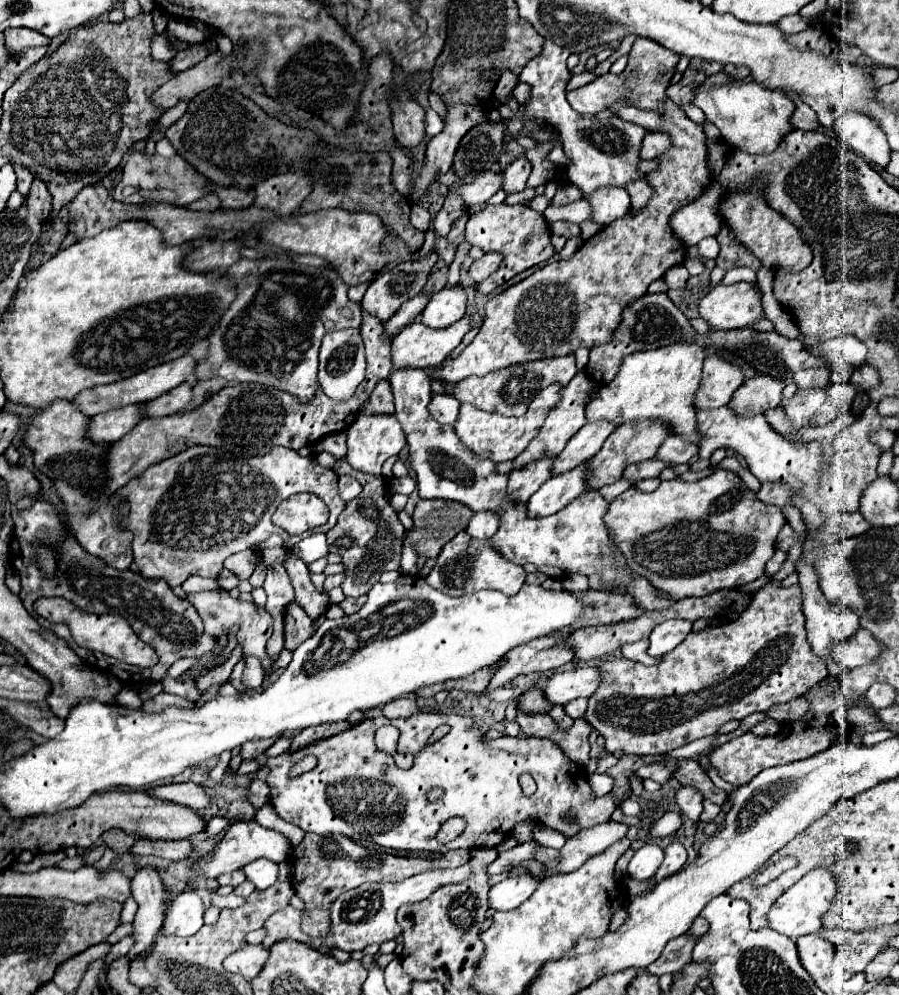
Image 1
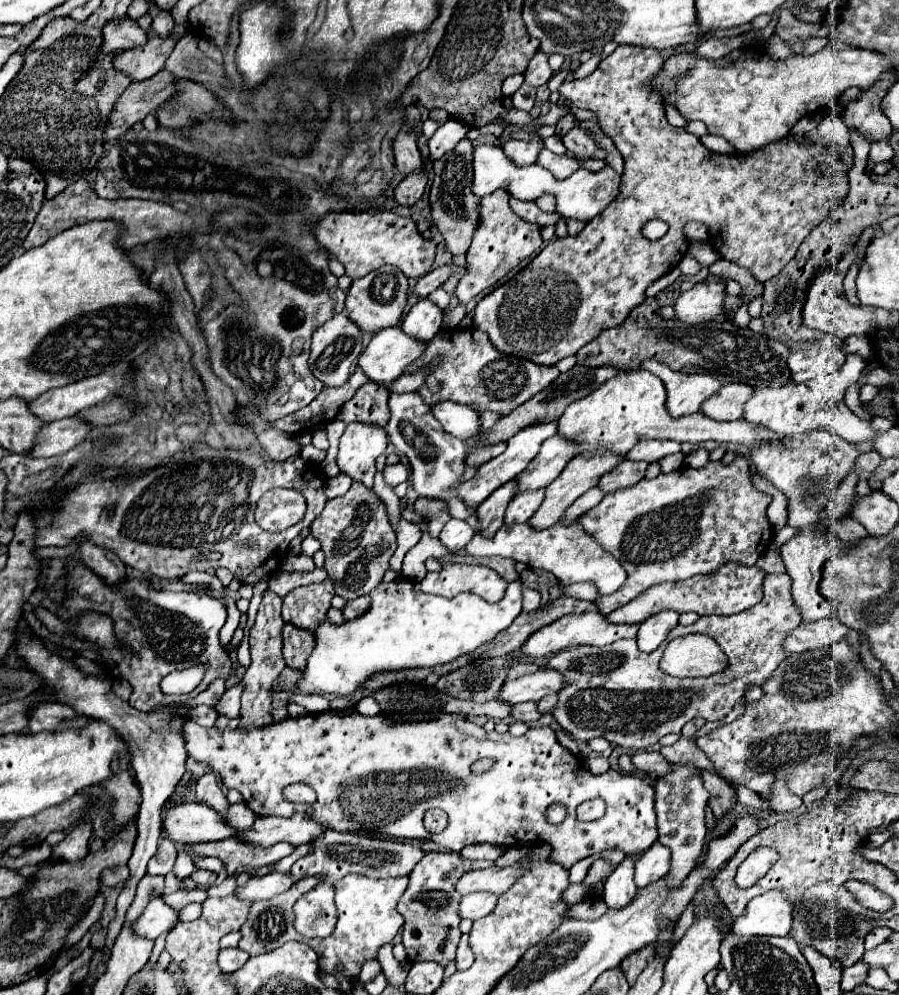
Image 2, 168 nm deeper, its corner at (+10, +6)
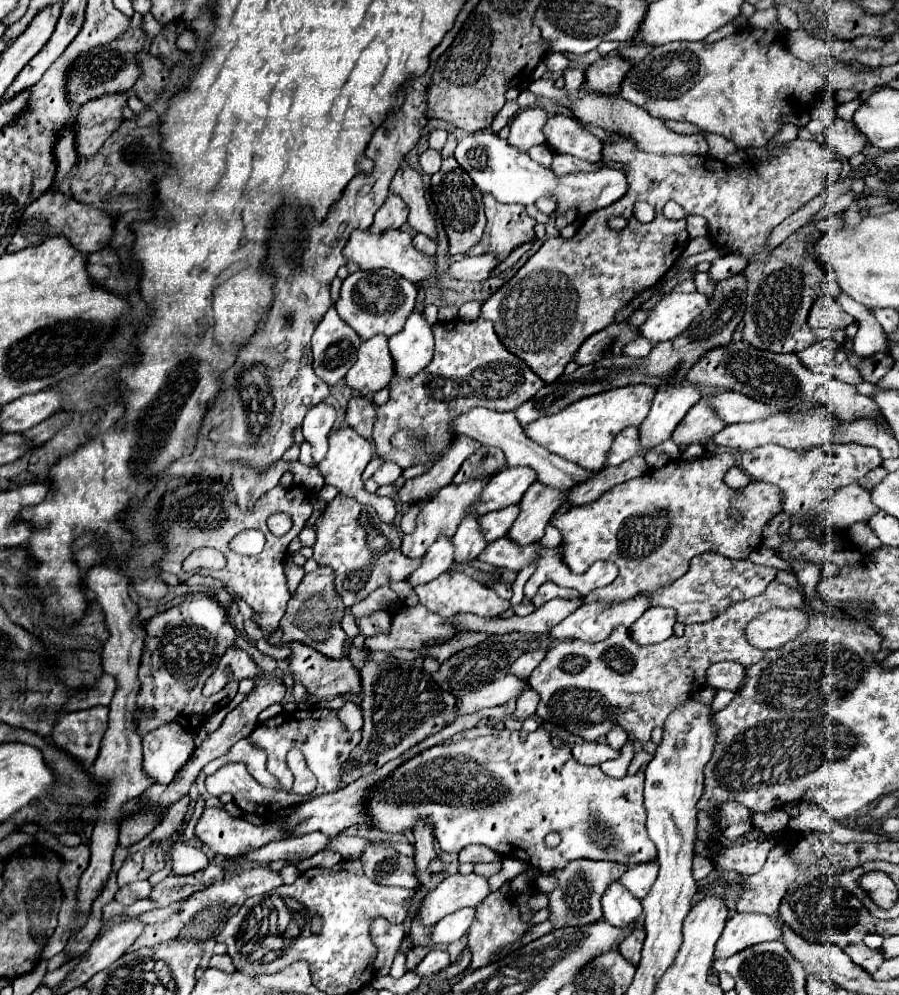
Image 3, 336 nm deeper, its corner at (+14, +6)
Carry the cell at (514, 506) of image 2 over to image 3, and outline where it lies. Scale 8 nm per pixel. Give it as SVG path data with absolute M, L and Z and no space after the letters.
M510 505L510 507L490 511L484 517L480 517L480 525L482 525L486 541L496 541L500 539L500 535L506 535L518 515L520 515L520 507Z

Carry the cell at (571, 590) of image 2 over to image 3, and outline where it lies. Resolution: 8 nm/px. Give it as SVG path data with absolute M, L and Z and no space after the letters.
M548 581L548 583L544 583L544 585L538 589L538 593L534 595L532 603L534 603L536 607L540 607L540 605L544 605L546 601L550 601L550 599L556 597L563 599L578 599L580 596L581 595L575 589L563 588L560 587L560 585L556 585L556 583L552 583L552 581Z

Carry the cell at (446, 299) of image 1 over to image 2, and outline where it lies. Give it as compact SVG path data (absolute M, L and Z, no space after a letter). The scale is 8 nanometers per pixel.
M420 299L404 317L402 331L418 343L430 343L440 331L442 309L438 309L430 299Z

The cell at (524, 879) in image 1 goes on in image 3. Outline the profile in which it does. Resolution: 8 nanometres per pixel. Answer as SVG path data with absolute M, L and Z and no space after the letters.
M464 907L460 911L454 911L452 915L446 915L444 919L440 919L440 923L436 923L432 933L432 943L438 945L438 943L458 941L462 935L466 935L474 917L476 917L474 907Z

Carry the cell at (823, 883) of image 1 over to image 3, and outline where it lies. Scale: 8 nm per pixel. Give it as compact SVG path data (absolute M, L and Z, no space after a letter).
M734 913L716 943L714 959L730 957L750 945L762 941L774 941L782 937L782 923L772 915L760 913Z

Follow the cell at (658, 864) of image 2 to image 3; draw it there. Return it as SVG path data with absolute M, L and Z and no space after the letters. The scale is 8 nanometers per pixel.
M648 861L648 863L640 863L640 865L632 865L622 877L620 883L624 887L628 887L628 891L638 897L644 899L652 887L652 883L656 881L656 861Z

